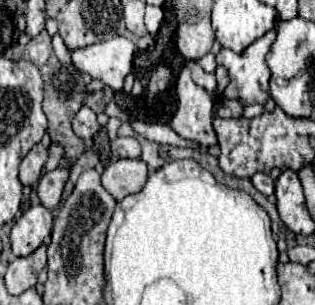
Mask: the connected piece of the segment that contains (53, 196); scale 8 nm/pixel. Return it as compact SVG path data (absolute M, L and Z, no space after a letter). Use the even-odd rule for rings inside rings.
M58 166L52 172L44 172L40 182L38 182L38 198L40 202L50 210L56 212L60 206L60 198L62 198L62 190L64 184L68 180L68 170Z

